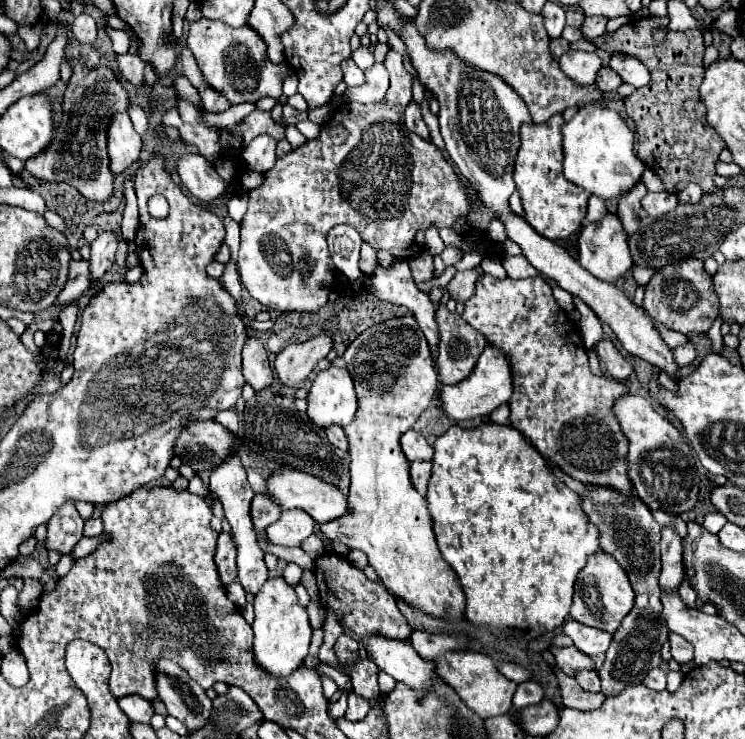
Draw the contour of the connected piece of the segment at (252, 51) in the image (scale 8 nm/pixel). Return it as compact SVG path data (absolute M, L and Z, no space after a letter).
M201 19L191 23L187 45L195 55L205 81L223 93L231 103L257 103L263 97L281 97L283 81L293 73L289 65L273 63L267 55L267 43L251 27L227 27L227 23Z

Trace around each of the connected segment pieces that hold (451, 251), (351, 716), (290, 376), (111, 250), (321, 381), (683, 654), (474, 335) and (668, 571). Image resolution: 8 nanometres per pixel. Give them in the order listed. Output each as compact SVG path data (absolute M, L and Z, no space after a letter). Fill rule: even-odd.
M448 245L445 246L443 252L441 253L441 258L444 261L446 267L452 266L461 259L461 249L456 246Z
M351 693L348 697L350 698L348 698L348 708L345 718L349 721L360 721L364 719L370 709L369 701L356 693Z
M323 331L323 335L317 335L315 339L303 343L291 343L277 353L275 371L287 387L299 387L299 383L309 377L317 361L327 357L331 349L333 337L329 331Z
M103 231L93 243L91 243L91 277L93 281L99 281L103 273L113 265L115 251L119 245L119 235L113 231Z
M333 365L321 371L309 389L307 403L307 415L317 427L327 427L331 423L347 427L357 411L355 387L349 371Z
M669 635L669 641L671 641L671 655L677 663L687 663L687 661L693 661L693 647L691 643L679 639L679 635Z
M445 305L437 307L435 313L439 325L439 345L437 345L437 371L443 385L455 385L463 381L475 367L479 355L483 353L487 339L479 331L475 331L459 313L449 313Z
M671 525L661 529L661 565L659 585L675 591L683 579L683 539Z

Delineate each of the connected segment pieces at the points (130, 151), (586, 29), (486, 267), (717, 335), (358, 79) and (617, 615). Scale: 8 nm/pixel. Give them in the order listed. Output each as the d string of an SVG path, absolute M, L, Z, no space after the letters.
M115 113L107 129L107 149L111 159L111 171L121 173L133 165L141 153L141 135L133 129L127 113Z
M585 17L583 25L581 25L583 39L595 41L597 37L601 37L605 33L605 25L607 25L607 19L603 19L603 17Z
M484 257L480 265L485 273L490 274L495 278L504 279L507 277L501 259L491 259L491 257Z
M717 317L715 319L715 323L713 323L713 327L709 329L709 339L711 339L711 347L713 347L713 353L721 353L721 349L725 347L723 345L723 335L721 335L721 331L719 331L719 327L721 327L721 323L723 323L723 319L721 317Z
M345 59L341 63L341 69L343 69L343 81L349 85L349 87L355 87L355 85L363 85L365 83L365 75L363 71L353 63L353 59Z
M599 551L591 557L591 561L587 561L587 565L577 575L571 617L583 625L615 633L623 617L633 609L633 603L635 603L635 593L631 589L627 573L611 555Z

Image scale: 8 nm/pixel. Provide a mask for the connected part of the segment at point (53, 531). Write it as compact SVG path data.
M65 503L47 523L47 549L69 553L83 537L83 517L75 509L75 503Z

